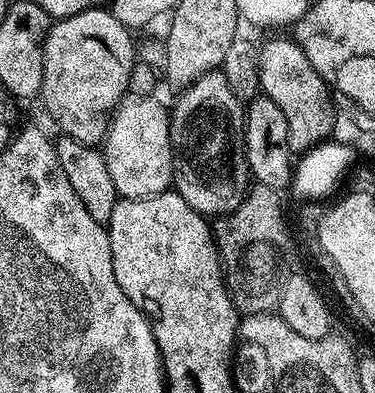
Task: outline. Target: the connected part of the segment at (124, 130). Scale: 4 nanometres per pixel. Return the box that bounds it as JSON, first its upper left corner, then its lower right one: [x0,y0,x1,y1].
[101,95,172,200]

